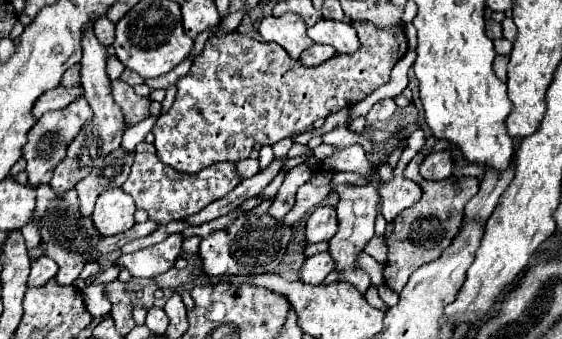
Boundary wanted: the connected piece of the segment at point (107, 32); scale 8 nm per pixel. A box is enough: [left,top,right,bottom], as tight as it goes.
[96,16,114,46]

